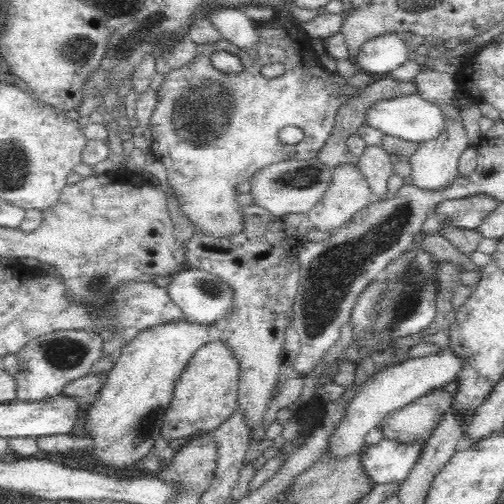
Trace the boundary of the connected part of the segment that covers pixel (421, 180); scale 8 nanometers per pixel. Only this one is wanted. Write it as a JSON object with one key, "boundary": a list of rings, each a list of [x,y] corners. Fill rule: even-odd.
{"boundary":[[[445,117],[444,130],[436,138],[418,143],[416,152],[409,156],[408,160],[412,168],[411,185],[421,190],[432,190],[433,192],[450,188],[452,182],[458,180],[459,156],[468,147],[468,135],[466,135],[462,119]]]}

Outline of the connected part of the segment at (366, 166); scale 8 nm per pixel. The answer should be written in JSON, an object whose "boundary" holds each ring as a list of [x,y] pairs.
{"boundary":[[[366,145],[359,156],[358,169],[368,182],[372,201],[382,202],[388,196],[388,180],[393,176],[393,165],[381,145]]]}

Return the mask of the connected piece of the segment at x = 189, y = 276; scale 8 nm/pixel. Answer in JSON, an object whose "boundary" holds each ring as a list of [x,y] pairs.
{"boundary":[[[187,267],[169,276],[170,283],[165,287],[172,303],[182,310],[184,319],[193,324],[214,325],[214,322],[224,321],[232,314],[234,308],[233,288],[219,276],[209,272]]]}

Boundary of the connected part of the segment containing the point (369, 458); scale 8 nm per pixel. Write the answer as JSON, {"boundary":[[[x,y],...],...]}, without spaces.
{"boundary":[[[383,438],[377,444],[368,445],[362,454],[362,468],[375,484],[401,484],[420,459],[424,445],[420,440],[406,444]]]}

